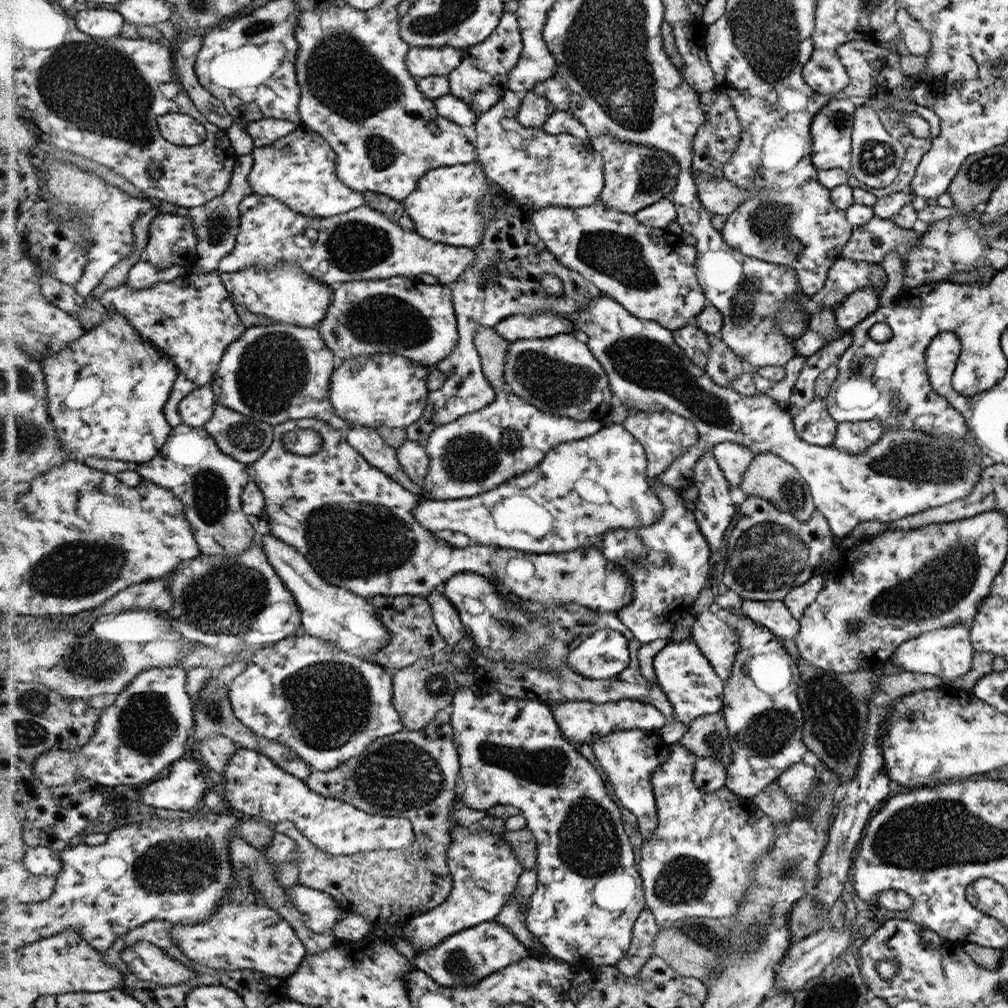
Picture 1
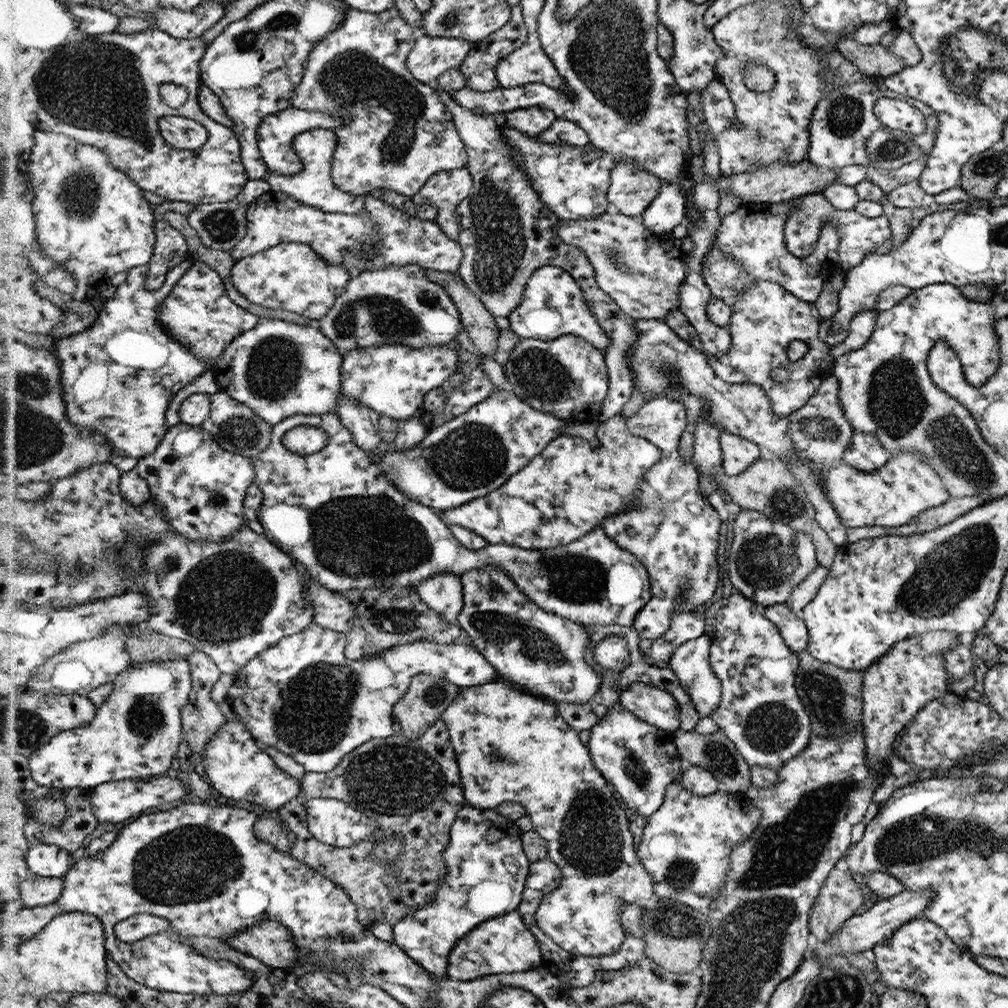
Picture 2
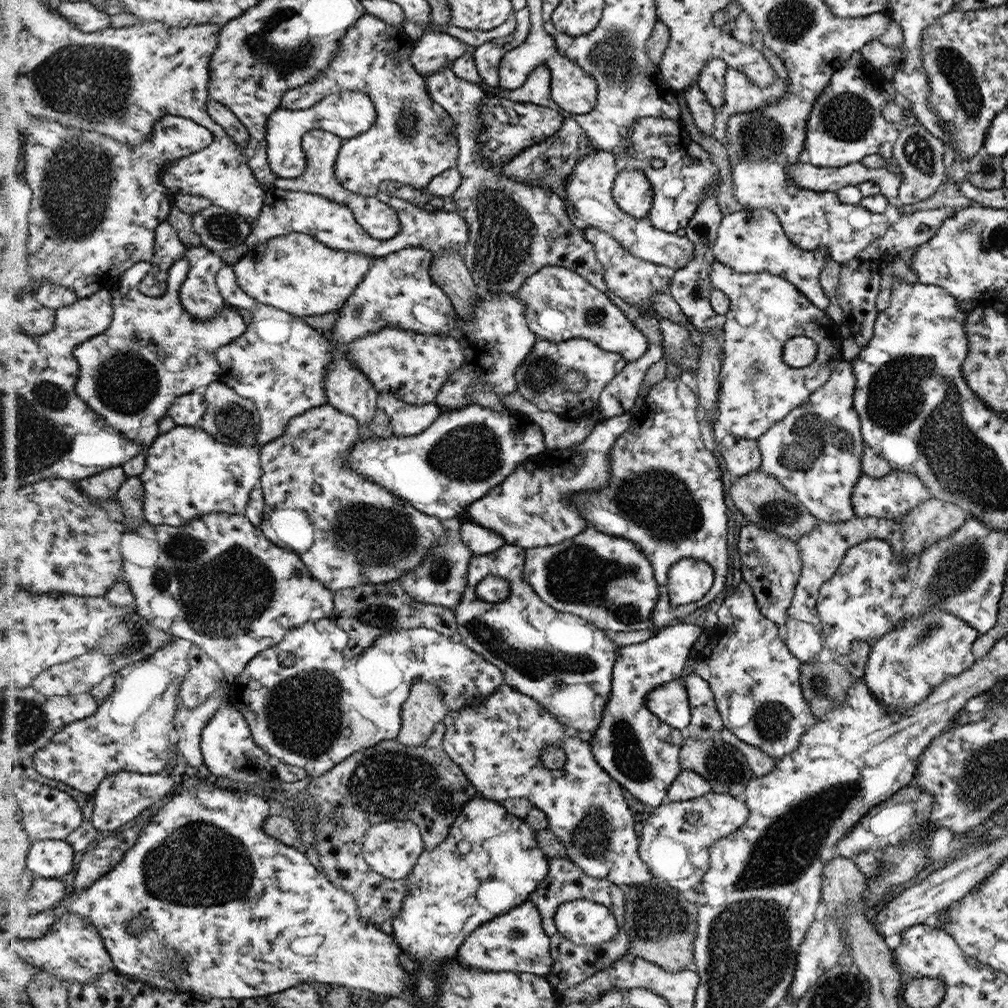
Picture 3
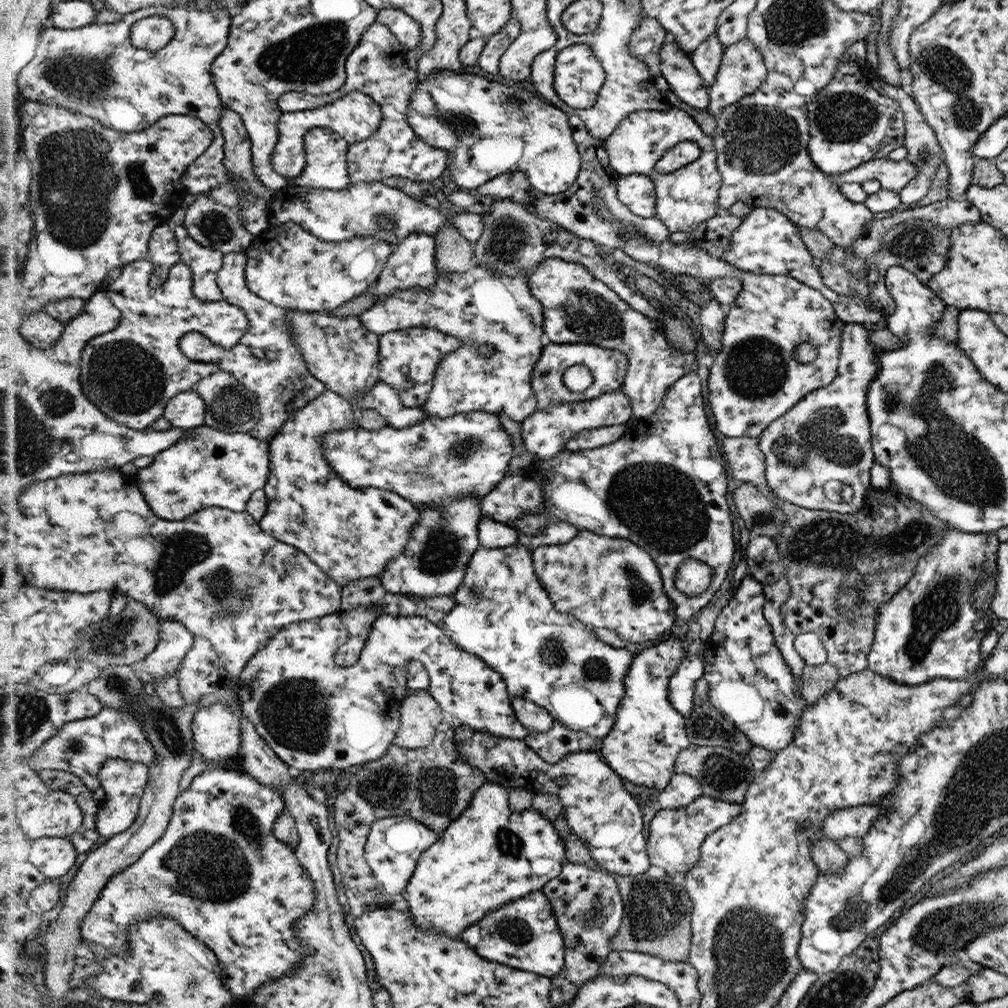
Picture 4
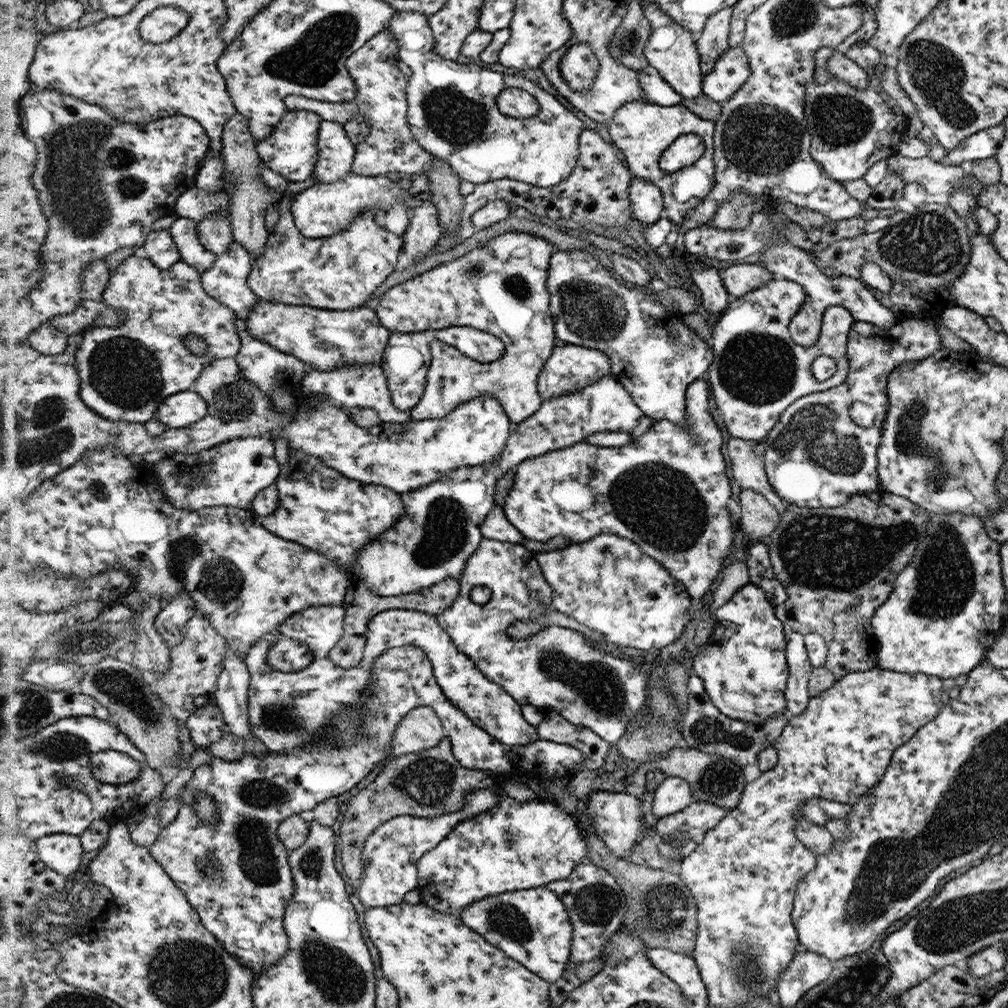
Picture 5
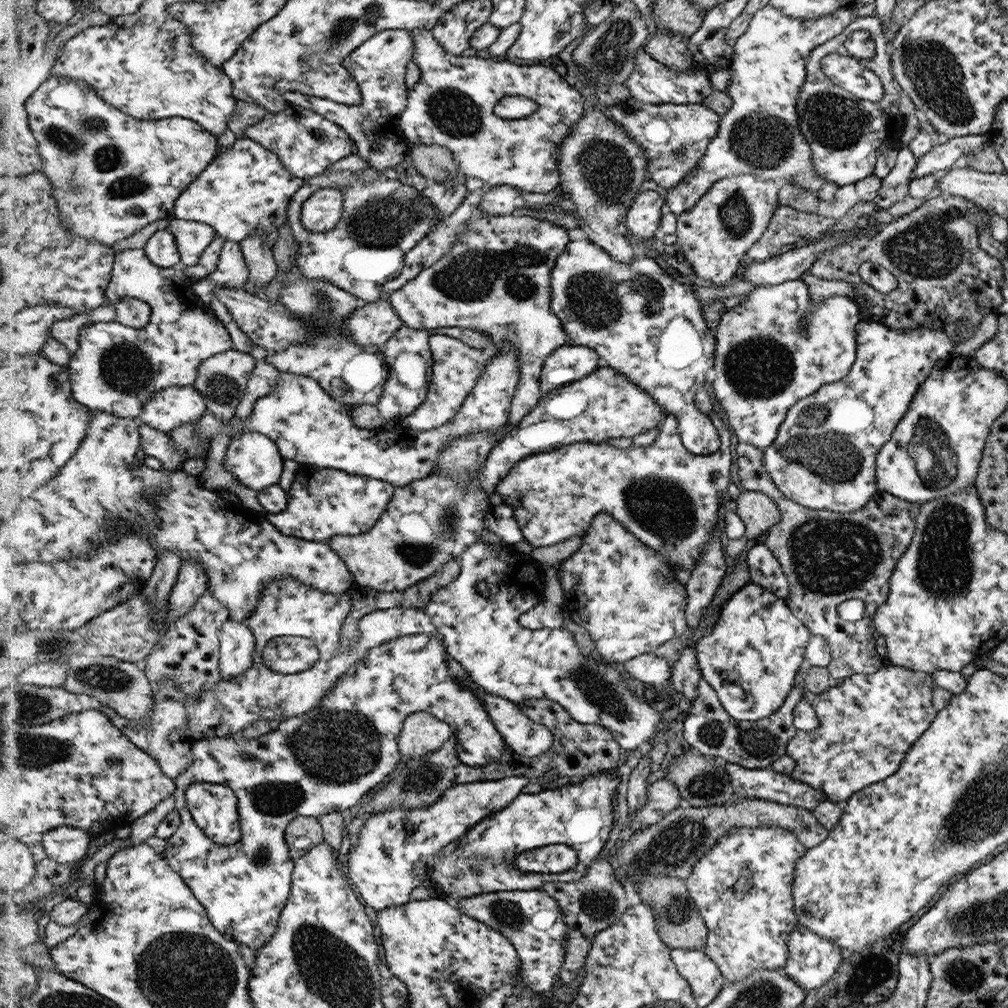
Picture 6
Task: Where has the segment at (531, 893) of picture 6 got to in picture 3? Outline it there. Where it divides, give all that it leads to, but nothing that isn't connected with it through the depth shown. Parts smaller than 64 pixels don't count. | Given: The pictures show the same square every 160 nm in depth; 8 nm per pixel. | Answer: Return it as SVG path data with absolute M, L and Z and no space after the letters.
M526 900L521 906L484 924L481 930L473 931L462 942L456 956L470 970L484 972L514 972L546 975L552 970L550 941L542 928L540 912Z

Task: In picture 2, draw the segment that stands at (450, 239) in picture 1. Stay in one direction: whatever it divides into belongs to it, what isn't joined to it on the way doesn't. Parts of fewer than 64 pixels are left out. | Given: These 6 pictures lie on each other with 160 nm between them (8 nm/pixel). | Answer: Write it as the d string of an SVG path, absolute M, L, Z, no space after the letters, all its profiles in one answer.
M466 167L445 170L433 174L411 199L415 206L434 206L438 214L433 220L440 223L446 235L457 240L461 234L457 206L472 192L473 184L473 175Z

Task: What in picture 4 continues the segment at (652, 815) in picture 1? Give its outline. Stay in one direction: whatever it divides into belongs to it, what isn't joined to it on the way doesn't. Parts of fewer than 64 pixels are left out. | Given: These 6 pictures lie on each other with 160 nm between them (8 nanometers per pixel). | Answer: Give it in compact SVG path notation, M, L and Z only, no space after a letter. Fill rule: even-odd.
M687 558L678 565L674 586L688 596L700 596L711 586L712 568L695 558ZM680 639L655 643L633 656L626 682L626 698L617 710L612 732L601 739L604 761L629 784L662 792L676 773L678 754L692 744L686 734L685 717L670 701L669 681L686 657Z

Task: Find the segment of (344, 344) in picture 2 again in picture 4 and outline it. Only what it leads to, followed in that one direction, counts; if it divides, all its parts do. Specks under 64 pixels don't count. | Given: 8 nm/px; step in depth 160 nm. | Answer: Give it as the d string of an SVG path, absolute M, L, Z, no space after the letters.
M414 232L404 241L397 244L396 250L391 254L388 261L385 262L383 271L381 272L376 288L370 286L368 293L376 296L378 300L382 296L392 296L394 293L406 289L422 289L428 291L436 281L436 268L434 268L434 254L437 243L434 235L422 234L421 232Z

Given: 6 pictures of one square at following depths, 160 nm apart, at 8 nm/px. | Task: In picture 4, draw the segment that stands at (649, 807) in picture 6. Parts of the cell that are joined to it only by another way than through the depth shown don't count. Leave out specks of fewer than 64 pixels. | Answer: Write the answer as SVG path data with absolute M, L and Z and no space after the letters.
M675 773L669 786L660 792L658 802L660 802L662 810L678 810L682 806L688 806L697 801L699 797L703 796L703 793L704 788L696 778L692 778L688 774Z

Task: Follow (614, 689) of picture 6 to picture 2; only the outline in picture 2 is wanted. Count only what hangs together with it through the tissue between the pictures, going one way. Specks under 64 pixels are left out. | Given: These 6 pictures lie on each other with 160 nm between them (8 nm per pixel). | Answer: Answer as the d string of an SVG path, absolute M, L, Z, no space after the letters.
M498 567L470 570L463 573L461 578L465 604L457 624L466 630L471 644L489 659L500 677L510 683L517 682L526 687L528 692L546 698L556 706L562 701L579 705L596 696L601 686L601 669L584 661L586 648L590 646L590 637L584 625L542 610Z

